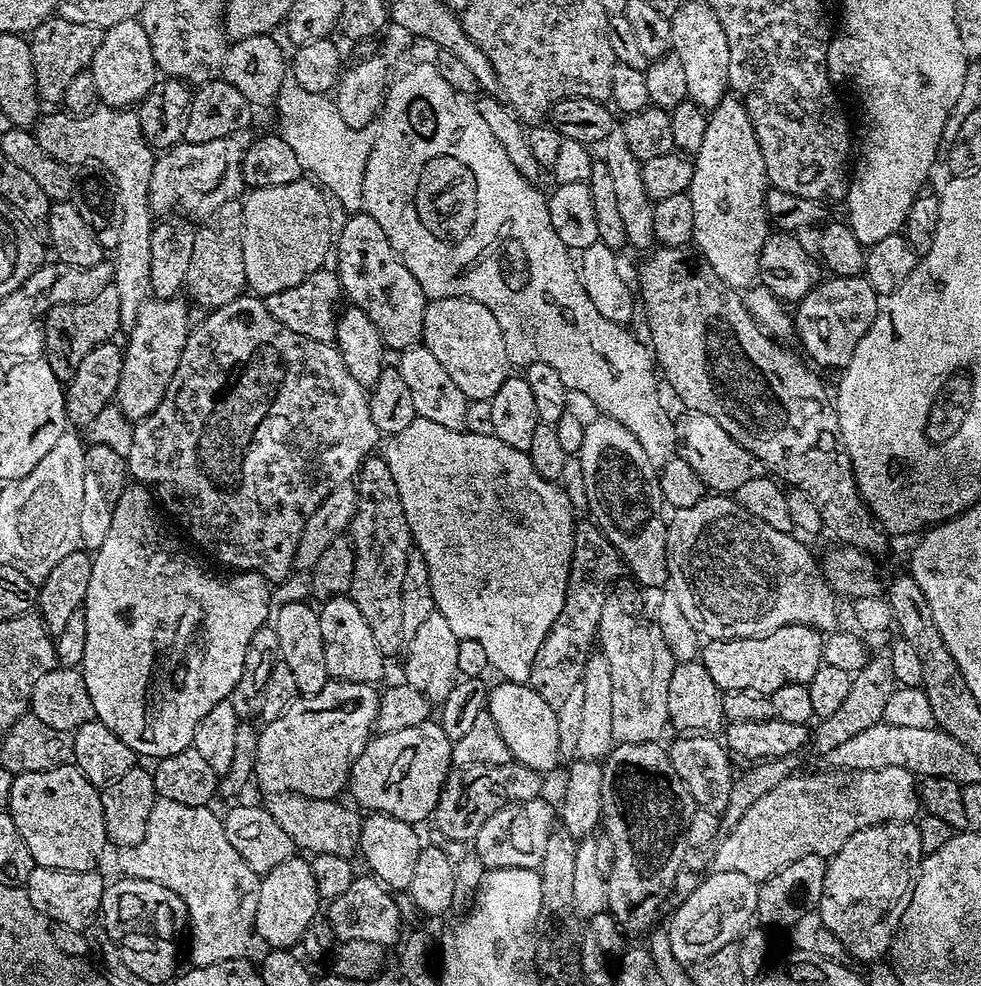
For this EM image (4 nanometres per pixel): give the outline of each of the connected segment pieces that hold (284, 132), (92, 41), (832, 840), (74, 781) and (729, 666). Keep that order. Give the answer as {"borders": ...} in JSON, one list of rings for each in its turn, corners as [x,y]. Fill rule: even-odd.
{"borders":[[[[290,74],[284,78],[275,107],[280,118],[279,135],[293,147],[301,169],[307,173],[309,171],[309,175],[330,194],[332,192],[347,213],[361,211],[364,205],[366,164],[381,137],[379,121],[370,123],[365,128],[347,125],[331,97],[310,94],[308,90],[298,86],[298,82]]],[[[58,14],[44,20],[30,33],[30,54],[34,66],[36,93],[48,106],[56,106],[63,101],[66,86],[70,86],[74,74],[85,71],[91,65],[98,46],[102,46],[105,29],[82,26],[66,22]]],[[[901,768],[878,772],[829,771],[828,776],[793,774],[774,790],[762,794],[742,814],[738,826],[727,829],[715,847],[712,868],[717,872],[746,874],[757,882],[769,880],[778,870],[807,856],[835,856],[854,834],[880,824],[912,822],[922,808],[917,777]]],[[[75,763],[63,764],[45,772],[13,776],[6,811],[14,826],[18,826],[18,834],[22,834],[22,842],[26,842],[26,850],[30,850],[33,865],[70,872],[90,872],[97,867],[96,863],[99,862],[104,848],[109,847],[100,794],[101,789],[94,787],[79,772]]],[[[783,628],[762,638],[745,640],[713,640],[705,643],[702,662],[710,678],[720,687],[720,691],[755,692],[771,696],[787,684],[808,684],[825,659],[825,641],[819,631],[810,628]]]]}

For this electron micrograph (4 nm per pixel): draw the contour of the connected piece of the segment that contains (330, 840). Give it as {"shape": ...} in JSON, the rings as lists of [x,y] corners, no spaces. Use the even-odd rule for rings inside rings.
{"shape":[[[272,796],[267,801],[268,813],[282,826],[297,849],[308,854],[338,854],[349,858],[357,855],[362,839],[362,816],[351,812],[346,805],[335,800],[311,800],[305,796]]]}

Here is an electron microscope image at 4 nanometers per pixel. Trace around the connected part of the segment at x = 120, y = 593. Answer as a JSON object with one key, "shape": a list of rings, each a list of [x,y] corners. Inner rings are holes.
{"shape":[[[132,482],[122,490],[122,498],[118,498],[118,506],[114,508],[114,522],[110,524],[110,531],[106,534],[106,542],[92,556],[90,587],[86,590],[82,609],[86,622],[86,654],[82,665],[82,675],[86,682],[86,690],[90,694],[95,719],[99,720],[101,724],[105,724],[122,742],[126,742],[126,746],[130,746],[130,750],[140,758],[144,758],[144,756],[163,758],[185,752],[187,748],[191,748],[192,739],[200,728],[202,718],[206,718],[206,714],[210,714],[210,710],[214,710],[214,706],[218,706],[218,702],[229,699],[238,678],[242,678],[242,672],[236,672],[236,668],[232,668],[232,672],[228,672],[228,668],[216,668],[216,664],[212,664],[212,668],[208,668],[208,648],[200,648],[200,644],[208,644],[208,640],[224,640],[224,664],[240,664],[240,660],[246,662],[246,650],[250,646],[250,638],[254,638],[256,631],[265,627],[270,620],[270,612],[268,616],[268,606],[270,607],[269,581],[253,571],[237,571],[235,574],[228,574],[232,576],[215,576],[214,573],[207,572],[190,553],[171,552],[170,549],[164,548],[167,546],[168,540],[166,537],[160,536],[159,530],[156,529],[156,508],[158,512],[158,504],[153,493],[144,485]],[[200,612],[204,612],[204,616],[208,616],[208,640],[200,640]]]}

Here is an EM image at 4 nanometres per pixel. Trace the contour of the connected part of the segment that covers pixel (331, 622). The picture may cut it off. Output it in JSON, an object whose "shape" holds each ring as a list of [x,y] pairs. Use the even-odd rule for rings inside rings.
{"shape":[[[351,595],[342,596],[325,603],[319,609],[322,626],[322,647],[326,649],[326,670],[332,680],[345,680],[354,684],[379,685],[384,676],[386,657],[378,642],[374,642],[368,619],[358,610]]]}

